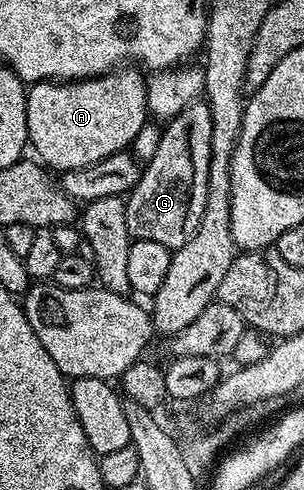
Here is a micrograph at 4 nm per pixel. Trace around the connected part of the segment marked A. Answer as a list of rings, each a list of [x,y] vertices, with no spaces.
[[[121,67],[102,77],[84,81],[39,81],[28,86],[25,94],[27,103],[27,131],[29,145],[38,153],[36,156],[50,170],[82,169],[99,163],[116,153],[124,153],[130,148],[147,123],[147,99],[145,98],[146,78],[133,67]]]

